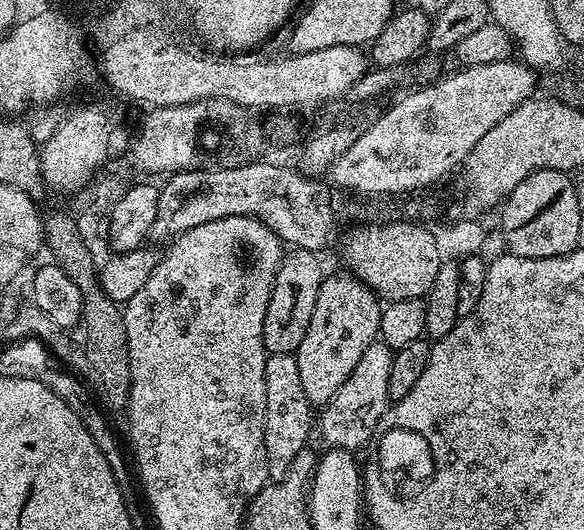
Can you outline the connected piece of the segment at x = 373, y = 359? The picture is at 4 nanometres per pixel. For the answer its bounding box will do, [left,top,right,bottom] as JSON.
[321,339,395,451]

